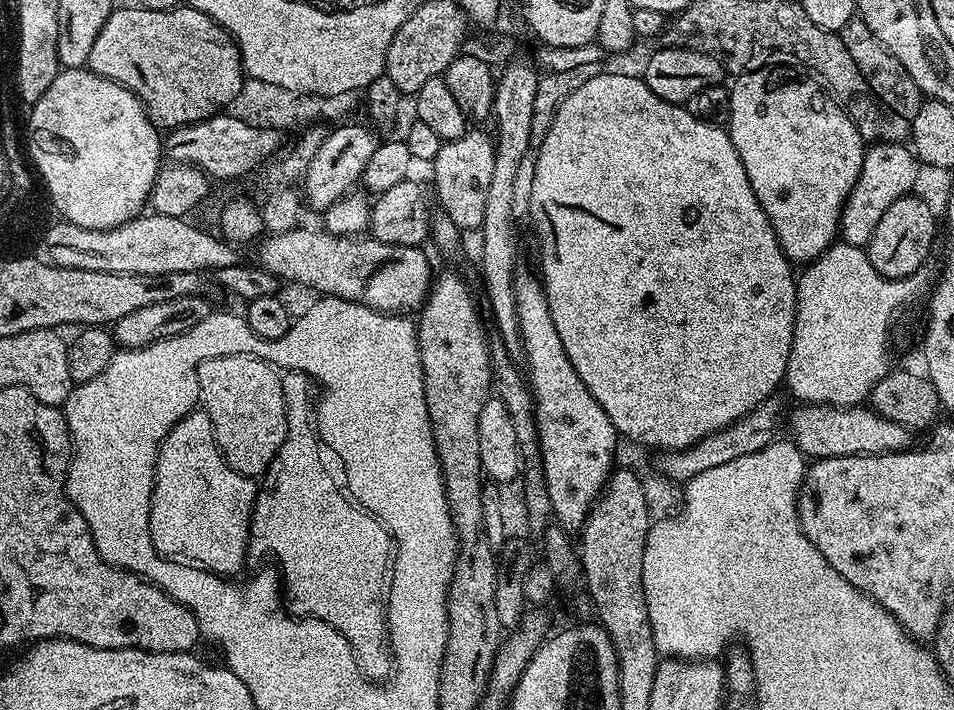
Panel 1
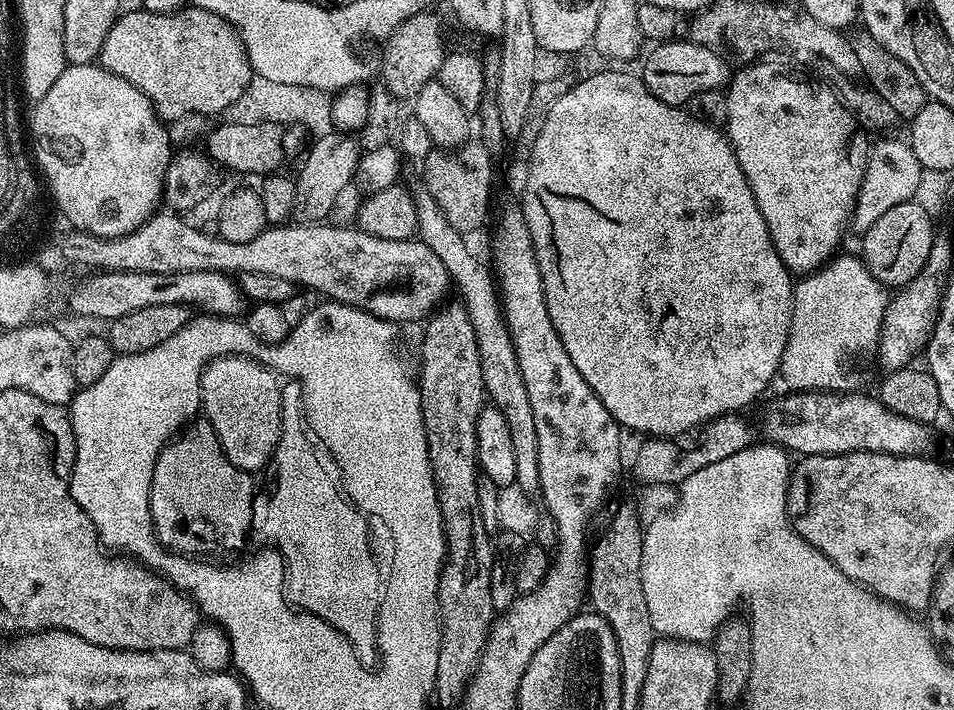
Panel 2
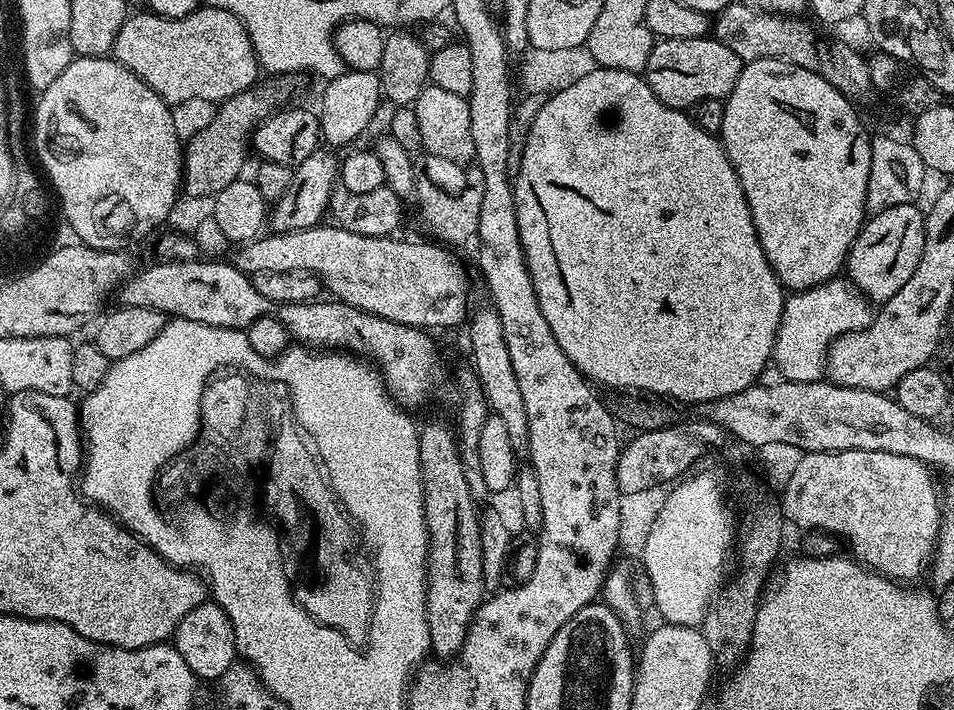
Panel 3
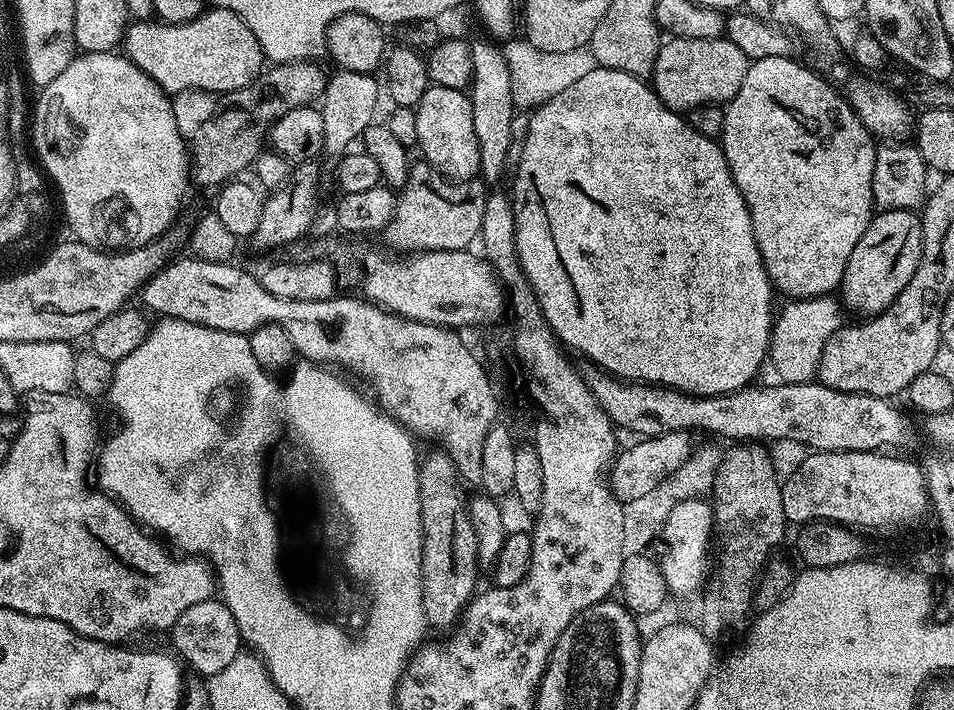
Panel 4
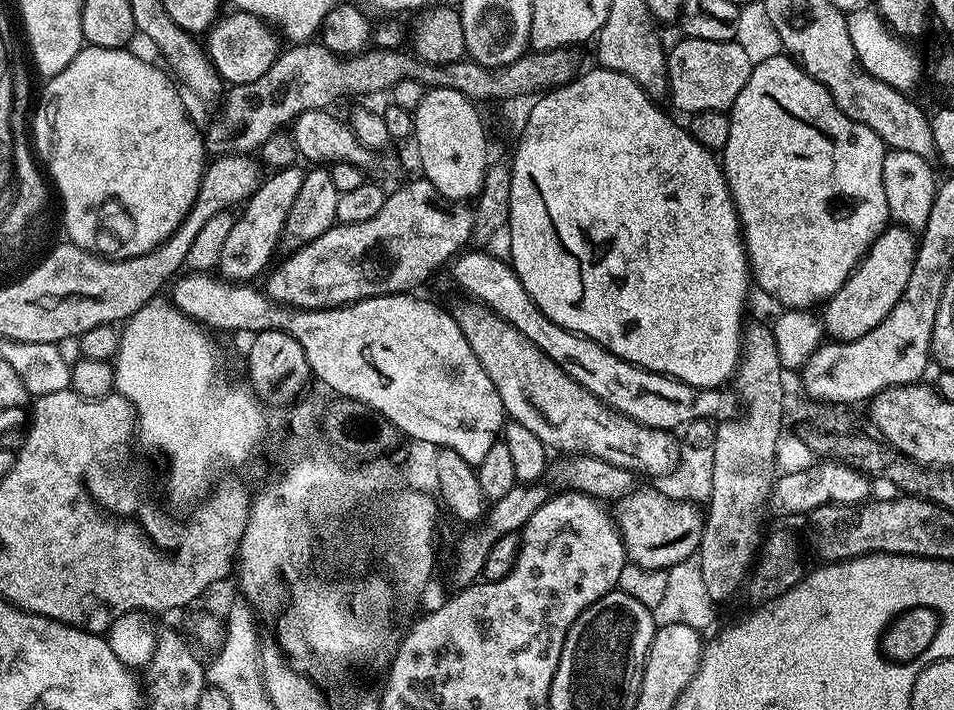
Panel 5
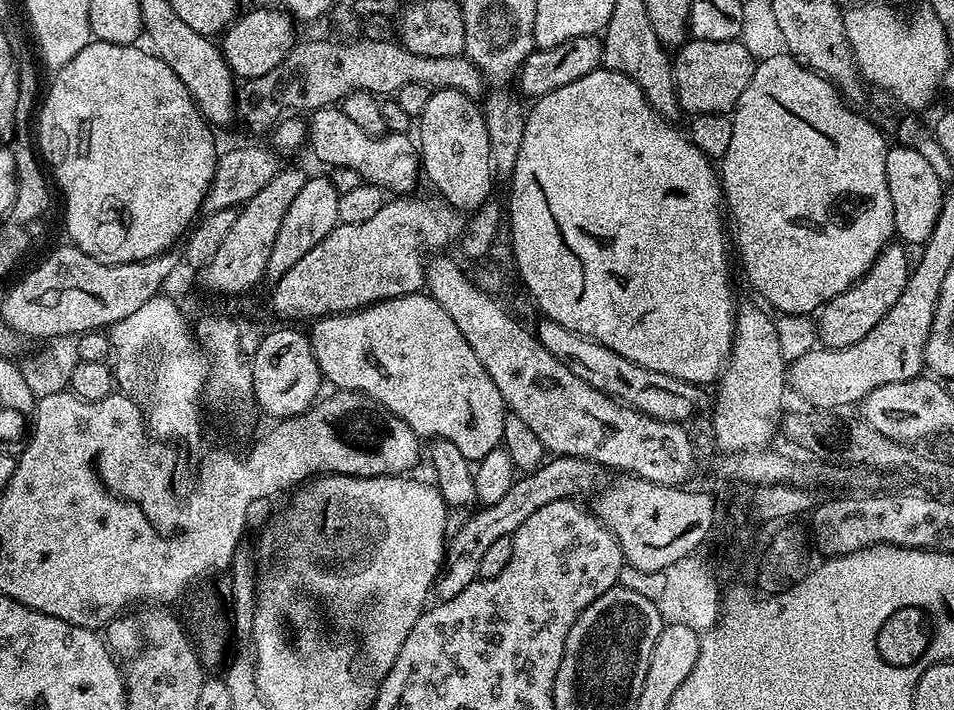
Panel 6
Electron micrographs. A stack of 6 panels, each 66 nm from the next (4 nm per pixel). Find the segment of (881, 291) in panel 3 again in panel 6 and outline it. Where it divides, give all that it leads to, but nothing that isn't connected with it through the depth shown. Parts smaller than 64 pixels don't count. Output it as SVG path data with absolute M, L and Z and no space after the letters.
M889 242L884 245L880 256L872 263L867 274L851 284L842 294L827 300L815 317L816 334L819 343L825 348L845 348L854 342L862 342L878 322L902 298L902 290L908 281L910 260L909 249L900 242Z

